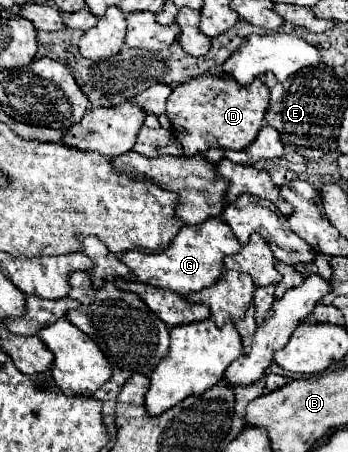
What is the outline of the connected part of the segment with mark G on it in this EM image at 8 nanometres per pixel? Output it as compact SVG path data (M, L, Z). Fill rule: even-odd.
M219 217L207 219L199 225L183 225L169 247L165 247L161 253L143 253L143 251L127 251L121 253L119 259L143 281L161 289L175 291L179 295L187 295L199 289L205 289L213 285L219 275L223 273L223 257L239 253L241 245L233 231L227 227L225 221Z

